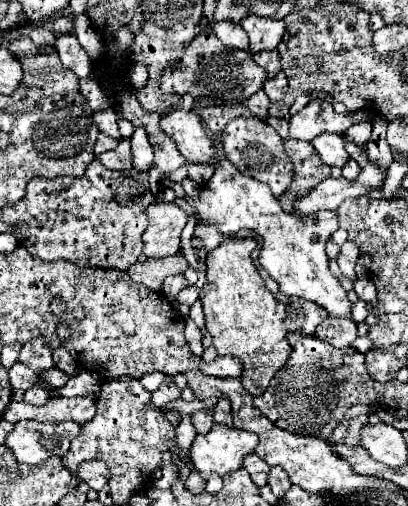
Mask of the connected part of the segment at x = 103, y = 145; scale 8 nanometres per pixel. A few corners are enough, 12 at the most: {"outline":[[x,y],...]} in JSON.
{"outline":[[100,134],[94,144],[94,154],[114,150],[116,138]]}

